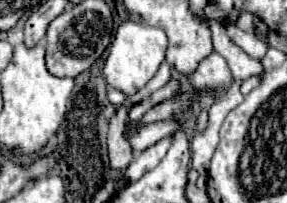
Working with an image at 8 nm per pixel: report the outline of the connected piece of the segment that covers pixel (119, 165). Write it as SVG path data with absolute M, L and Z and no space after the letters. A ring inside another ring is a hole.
M121 106L115 116L109 120L109 132L107 132L107 146L109 146L109 162L111 168L117 172L123 172L129 162L133 160L133 148L129 148L129 142L123 136L123 128L127 122L127 106Z

